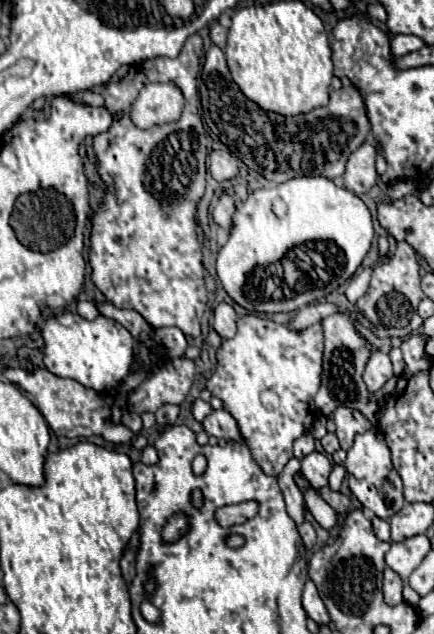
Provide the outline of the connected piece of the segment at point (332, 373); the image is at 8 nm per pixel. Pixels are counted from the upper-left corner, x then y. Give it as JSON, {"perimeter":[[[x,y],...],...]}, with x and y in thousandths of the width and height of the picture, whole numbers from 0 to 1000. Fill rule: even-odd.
{"perimeter":[[[776,492],[740,508],[744,514],[744,530],[749,530],[749,558],[744,558],[744,603],[740,612],[726,625],[730,644],[749,653],[763,656],[772,644],[800,640],[813,647],[827,647],[832,653],[846,656],[846,662],[869,672],[869,656],[878,656],[878,644],[869,631],[855,631],[855,618],[841,612],[836,603],[836,571],[850,568],[855,546],[841,533],[827,530],[818,514],[809,511],[804,498],[790,492]]]}

